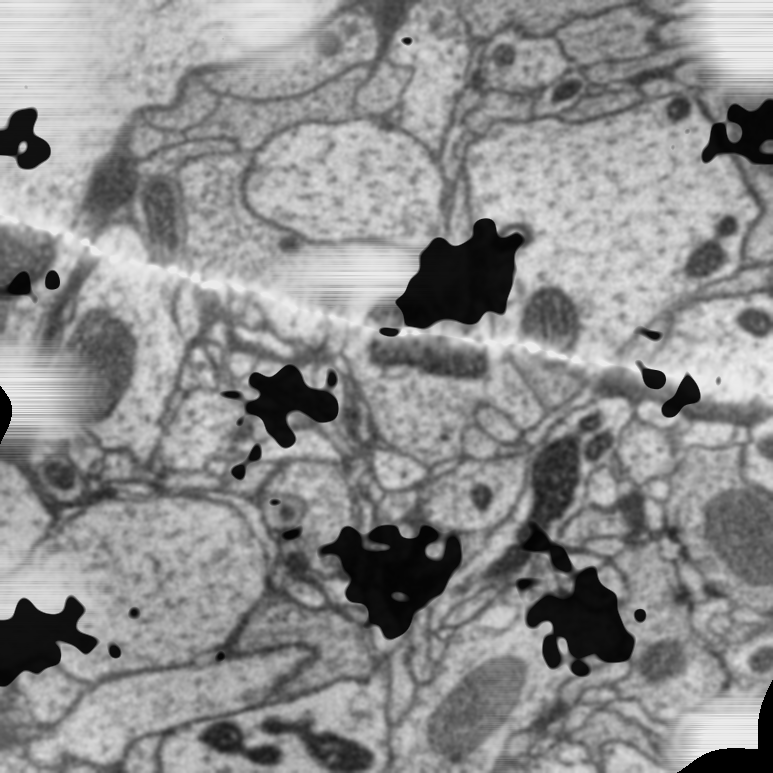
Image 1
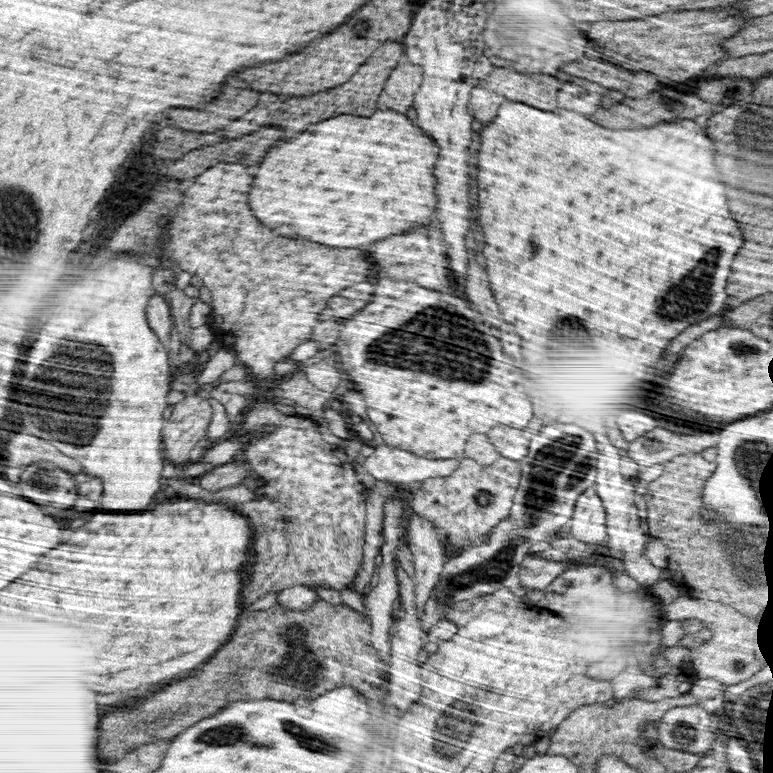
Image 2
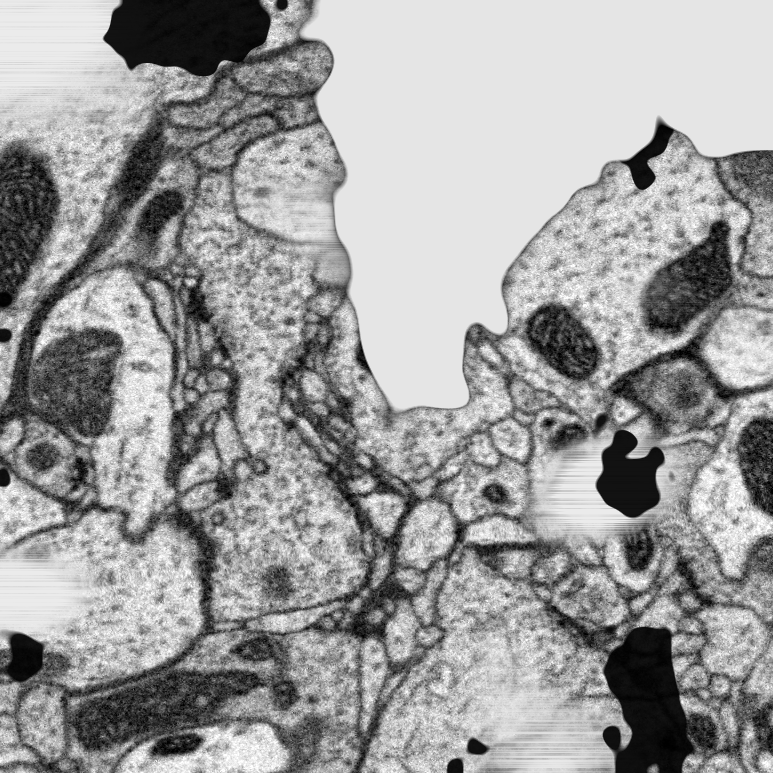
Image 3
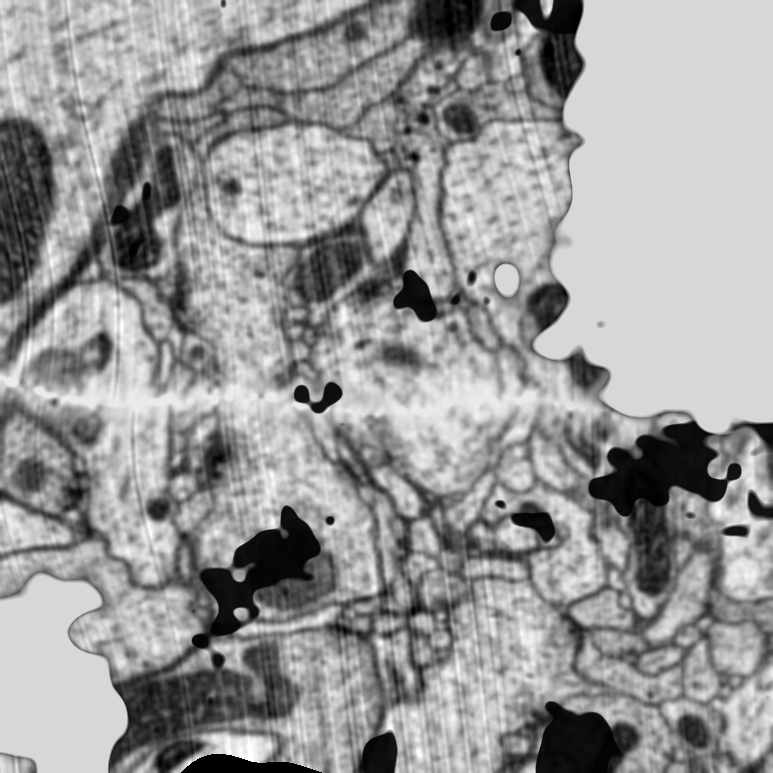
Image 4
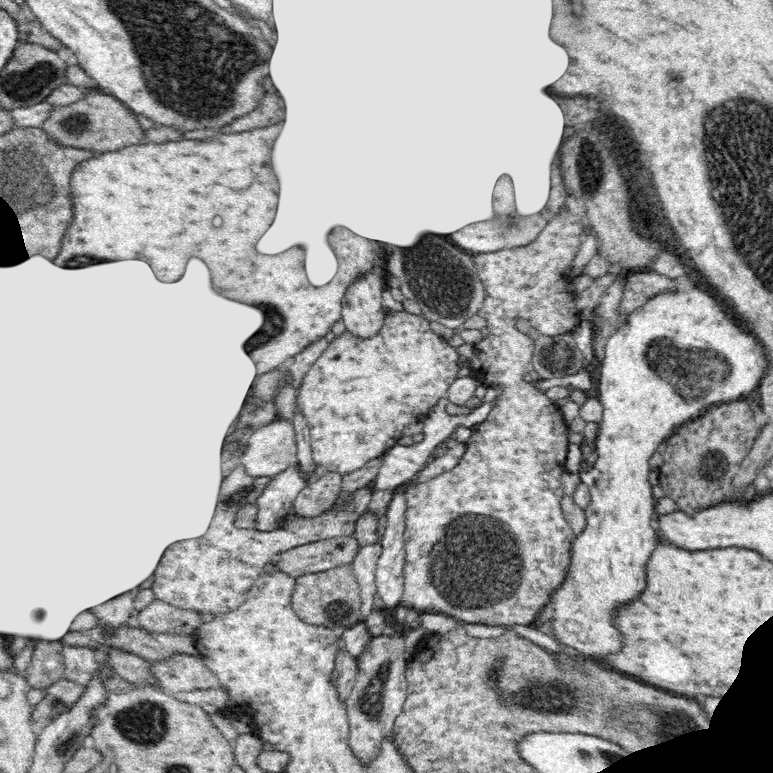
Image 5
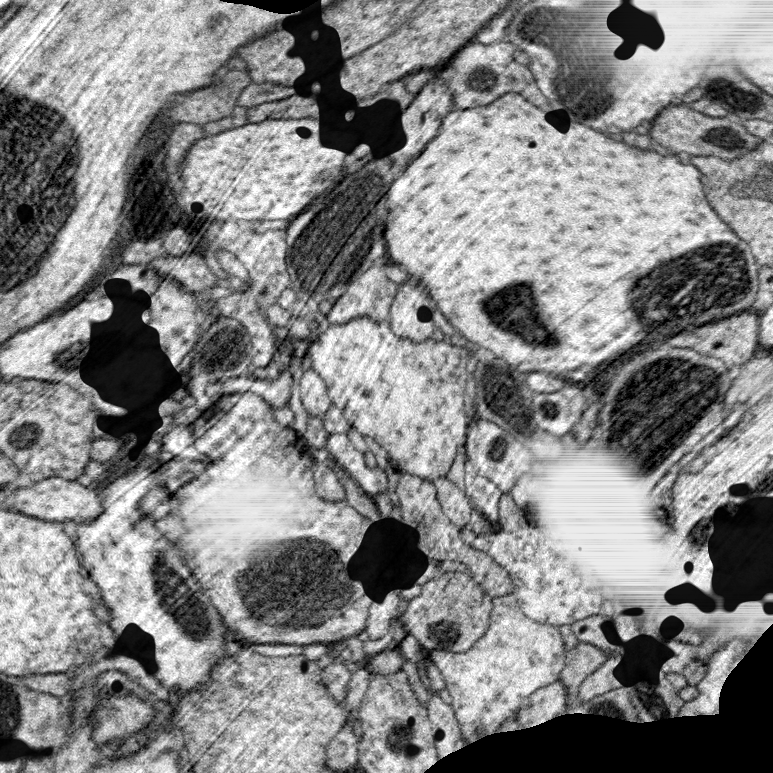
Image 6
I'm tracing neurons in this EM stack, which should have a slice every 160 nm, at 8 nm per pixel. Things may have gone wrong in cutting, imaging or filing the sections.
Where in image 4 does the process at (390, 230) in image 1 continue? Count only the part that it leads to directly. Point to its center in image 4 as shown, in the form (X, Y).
(292, 186)

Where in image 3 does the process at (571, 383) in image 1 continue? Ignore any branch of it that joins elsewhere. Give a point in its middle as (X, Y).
(527, 399)

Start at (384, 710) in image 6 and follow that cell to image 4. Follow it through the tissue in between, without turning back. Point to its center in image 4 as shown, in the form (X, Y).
(400, 677)

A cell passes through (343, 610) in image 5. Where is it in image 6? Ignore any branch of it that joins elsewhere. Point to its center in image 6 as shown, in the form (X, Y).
(455, 610)

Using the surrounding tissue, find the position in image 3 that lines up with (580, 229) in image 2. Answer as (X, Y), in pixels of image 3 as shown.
(571, 218)

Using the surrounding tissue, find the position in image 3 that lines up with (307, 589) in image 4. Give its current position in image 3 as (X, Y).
(294, 597)

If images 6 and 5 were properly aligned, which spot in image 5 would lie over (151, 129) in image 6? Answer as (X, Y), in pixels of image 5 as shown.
(615, 122)

